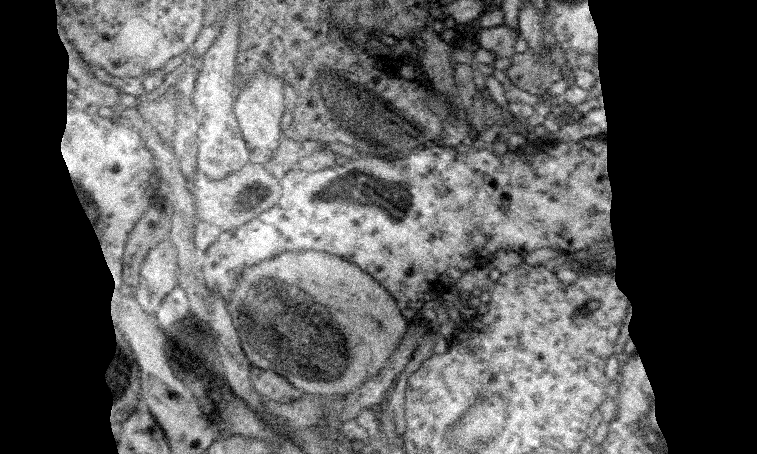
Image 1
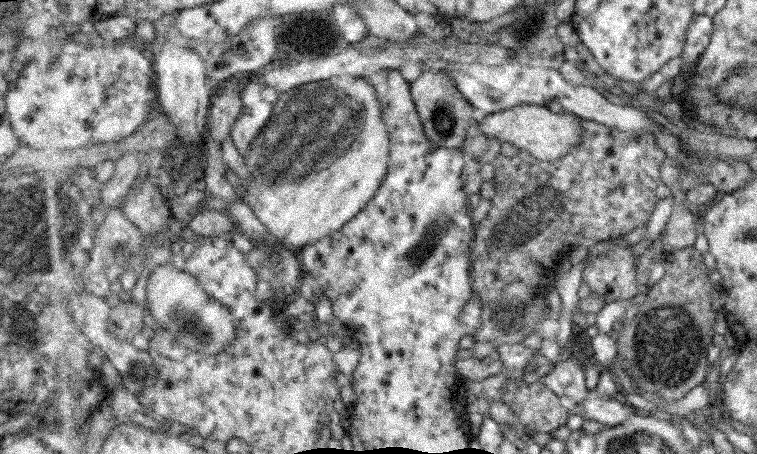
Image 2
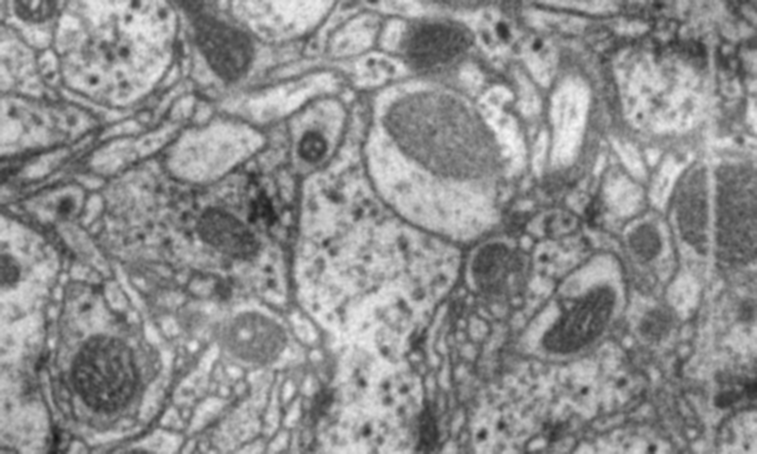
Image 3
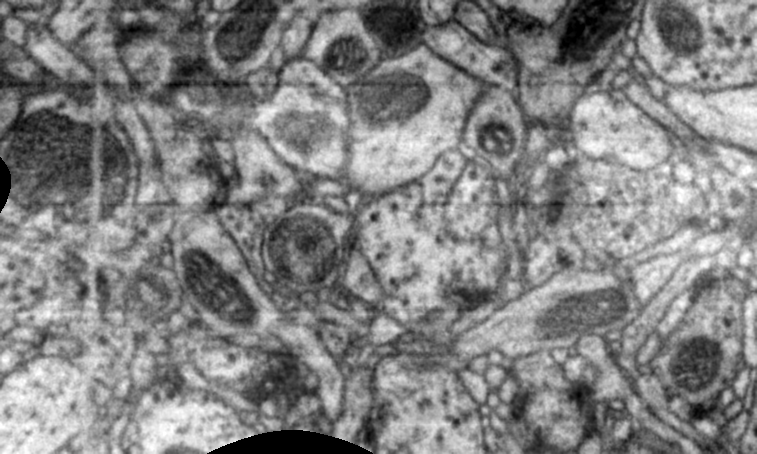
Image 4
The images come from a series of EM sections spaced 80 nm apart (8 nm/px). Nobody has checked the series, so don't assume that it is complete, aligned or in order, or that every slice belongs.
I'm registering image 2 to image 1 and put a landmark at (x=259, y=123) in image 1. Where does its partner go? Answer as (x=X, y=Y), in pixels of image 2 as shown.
(x=513, y=130)

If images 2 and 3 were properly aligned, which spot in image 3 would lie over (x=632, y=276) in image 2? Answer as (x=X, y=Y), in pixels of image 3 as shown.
(x=136, y=305)

